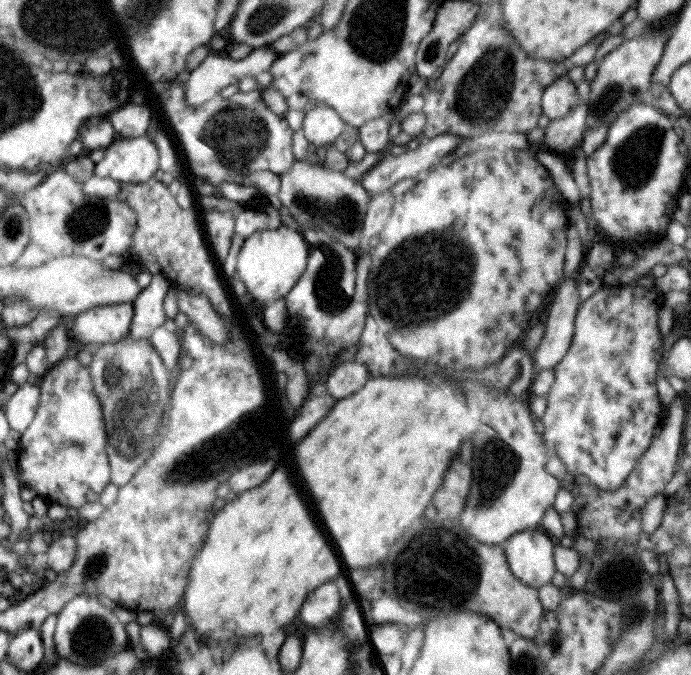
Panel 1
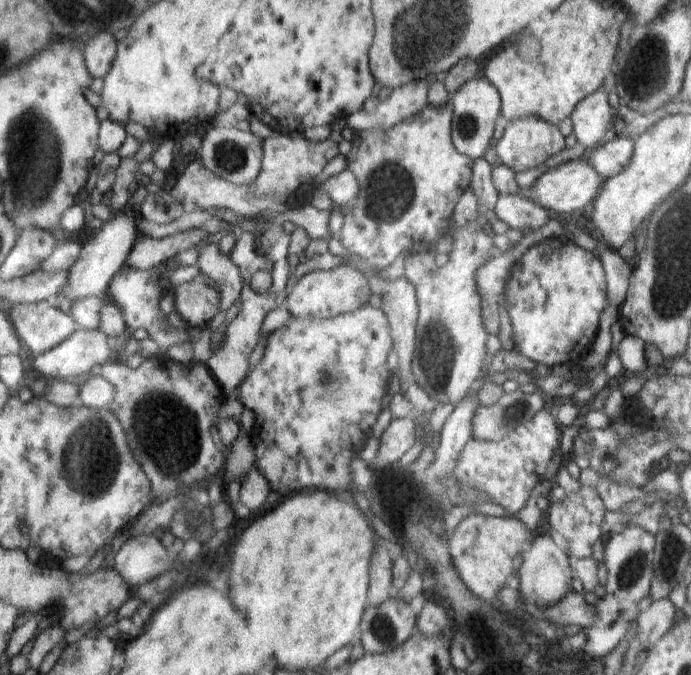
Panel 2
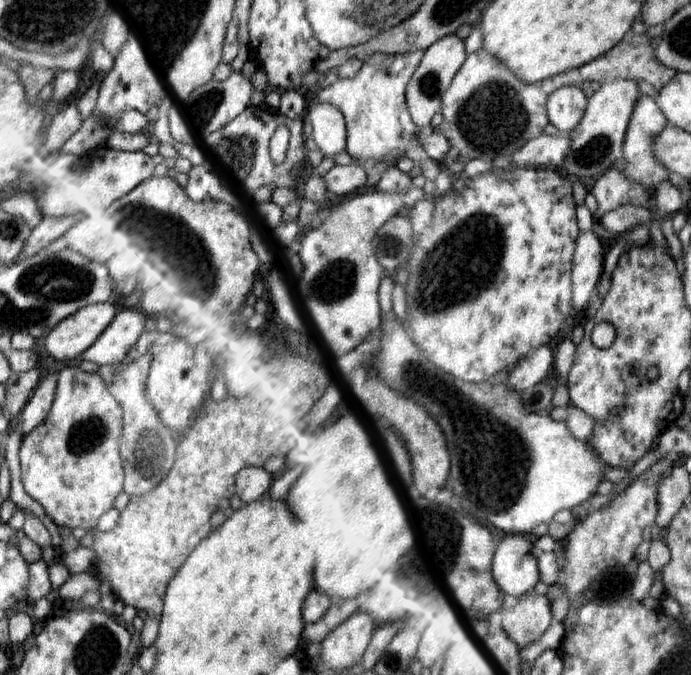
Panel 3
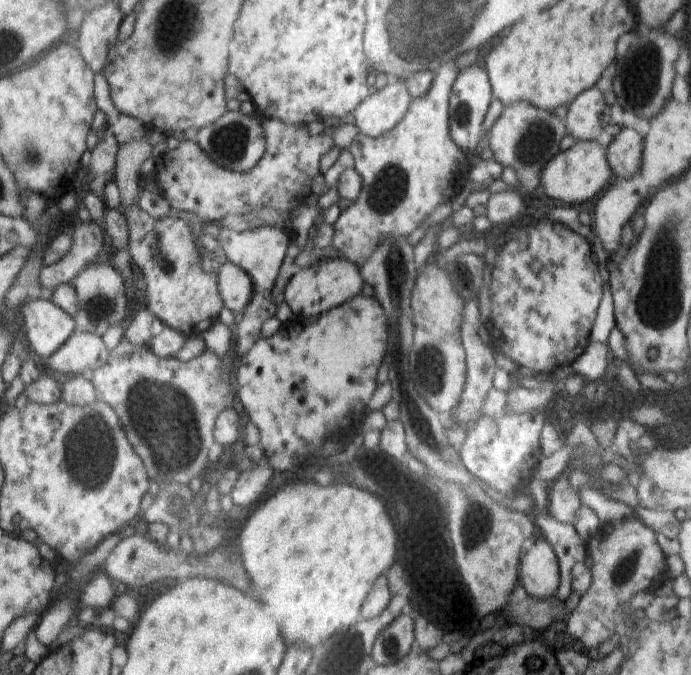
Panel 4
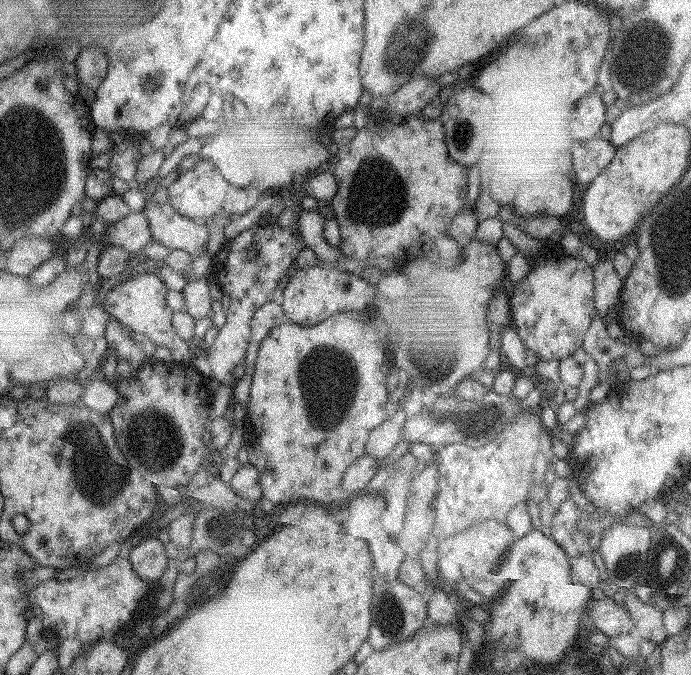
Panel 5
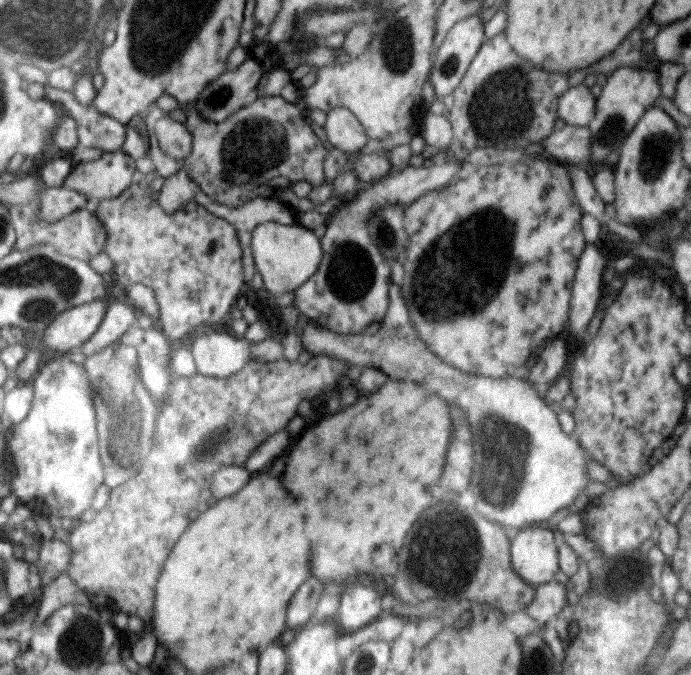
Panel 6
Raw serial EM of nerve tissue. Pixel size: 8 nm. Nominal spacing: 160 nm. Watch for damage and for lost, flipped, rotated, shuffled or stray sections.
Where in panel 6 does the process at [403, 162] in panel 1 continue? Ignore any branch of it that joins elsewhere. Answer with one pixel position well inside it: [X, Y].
[352, 290]

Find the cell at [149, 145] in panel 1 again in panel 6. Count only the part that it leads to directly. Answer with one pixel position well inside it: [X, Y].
[110, 177]

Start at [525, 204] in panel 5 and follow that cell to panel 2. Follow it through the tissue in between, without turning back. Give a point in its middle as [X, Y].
[572, 186]

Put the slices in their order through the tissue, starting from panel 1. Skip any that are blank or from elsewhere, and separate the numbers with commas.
1, 6, 3, 4, 2, 5

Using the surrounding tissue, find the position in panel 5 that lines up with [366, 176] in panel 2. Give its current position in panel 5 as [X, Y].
[356, 173]

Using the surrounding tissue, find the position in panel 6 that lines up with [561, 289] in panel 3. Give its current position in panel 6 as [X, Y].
[571, 291]

